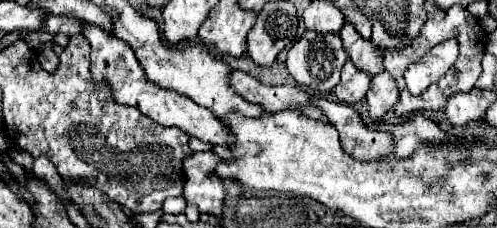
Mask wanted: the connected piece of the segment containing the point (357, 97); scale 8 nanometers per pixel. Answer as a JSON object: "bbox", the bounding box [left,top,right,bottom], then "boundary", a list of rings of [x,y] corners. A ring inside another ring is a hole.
{"bbox":[334,60,370,104],"boundary":[[[348,60],[342,68],[342,78],[340,78],[338,86],[334,88],[338,100],[344,104],[356,104],[356,102],[364,100],[368,88],[370,88],[370,76],[364,74],[362,70],[358,70]]]}

